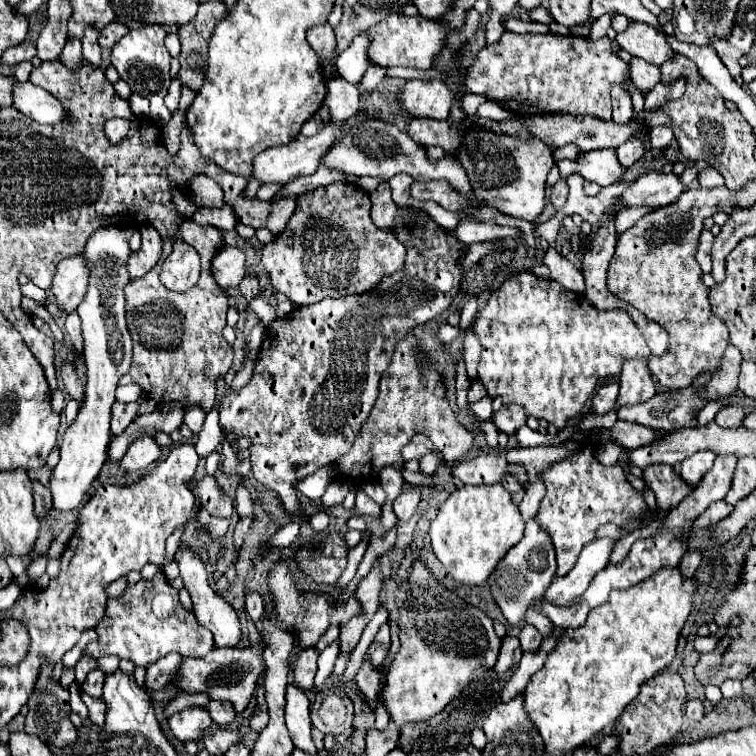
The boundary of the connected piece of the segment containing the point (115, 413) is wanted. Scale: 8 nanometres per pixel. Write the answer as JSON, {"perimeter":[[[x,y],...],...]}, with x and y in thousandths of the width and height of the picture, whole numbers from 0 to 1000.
{"perimeter":[[[153,530],[148,538],[148,575],[164,573],[164,567],[180,554],[183,549],[183,533],[159,533]]]}

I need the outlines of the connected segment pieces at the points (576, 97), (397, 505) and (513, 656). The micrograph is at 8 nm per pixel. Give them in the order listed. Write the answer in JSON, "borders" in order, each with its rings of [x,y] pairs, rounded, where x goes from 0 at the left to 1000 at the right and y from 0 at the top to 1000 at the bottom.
{"borders":[[[[667,41],[664,52],[643,60],[624,81],[616,102],[622,123],[643,123],[648,131],[664,136],[685,152],[704,149],[754,149],[788,152],[807,157],[807,110],[823,112],[831,102],[831,83],[825,83],[807,65],[799,49],[786,60],[772,49],[751,46],[704,46]]],[[[534,647],[524,660],[521,660],[521,679],[526,689],[540,689],[556,665],[556,655],[550,647]]],[[[669,843],[664,845],[664,858],[661,858],[661,869],[653,880],[653,890],[656,893],[672,893],[688,874],[690,869],[690,858],[683,843]]]]}

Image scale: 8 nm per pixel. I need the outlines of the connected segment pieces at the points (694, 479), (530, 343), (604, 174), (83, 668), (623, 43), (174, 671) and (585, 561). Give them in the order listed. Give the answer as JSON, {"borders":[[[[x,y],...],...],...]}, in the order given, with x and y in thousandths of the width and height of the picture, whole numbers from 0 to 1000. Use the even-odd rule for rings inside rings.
{"borders":[[[[939,594],[937,597],[921,597],[910,607],[905,607],[905,612],[899,615],[899,628],[905,628],[905,634],[910,634],[913,642],[926,639],[931,626],[942,618],[944,607],[947,607],[947,599]]],[[[688,361],[685,366],[669,369],[656,385],[651,385],[643,406],[632,414],[626,435],[638,454],[632,501],[640,507],[646,522],[651,528],[664,525],[667,533],[683,533],[693,538],[696,546],[722,554],[735,567],[746,567],[751,557],[770,544],[794,501],[820,496],[823,483],[833,475],[862,472],[854,448],[828,409],[788,411],[772,390],[751,385],[730,369],[714,369],[704,361]]],[[[788,197],[775,200],[765,208],[765,216],[743,210],[735,216],[741,224],[741,234],[749,237],[754,229],[765,226],[772,237],[788,239],[794,247],[804,247],[810,242],[817,242],[825,231],[825,221],[817,213],[815,197]]],[[[108,869],[103,877],[101,877],[101,903],[103,903],[103,914],[108,917],[108,903],[111,903],[111,898],[114,898],[114,893],[119,890],[119,888],[124,888],[130,880],[127,880],[127,872],[122,872],[122,869]]],[[[836,28],[825,44],[817,44],[815,52],[820,62],[836,75],[847,75],[870,89],[892,73],[889,62],[884,62],[881,46],[857,30]]],[[[233,864],[209,872],[193,885],[193,909],[201,914],[212,914],[222,909],[235,893],[238,880],[241,880],[241,866],[233,866]]],[[[786,713],[783,718],[778,718],[765,734],[757,755],[746,763],[735,763],[728,771],[725,782],[720,784],[720,792],[735,798],[738,803],[757,800],[759,792],[780,774],[786,761],[804,747],[810,721],[810,713]]]]}

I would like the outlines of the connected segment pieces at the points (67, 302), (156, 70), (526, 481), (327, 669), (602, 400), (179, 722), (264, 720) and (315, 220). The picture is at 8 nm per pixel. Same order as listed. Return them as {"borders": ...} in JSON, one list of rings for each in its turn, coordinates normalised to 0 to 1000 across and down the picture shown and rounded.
{"borders":[[[[98,337],[77,348],[77,358],[71,364],[66,388],[79,403],[79,409],[95,414],[108,401],[114,390],[114,377],[116,377],[116,358],[111,353],[111,340]]],[[[201,30],[169,41],[169,46],[164,46],[159,57],[153,57],[148,65],[148,86],[156,91],[159,102],[175,115],[177,123],[188,123],[188,128],[198,131],[198,144],[204,144],[204,160],[212,163],[222,163],[222,157],[228,157],[228,149],[217,139],[217,128],[225,112],[225,78],[228,78],[217,60],[217,52],[220,38],[209,30]]],[[[635,602],[627,607],[608,610],[598,620],[598,628],[616,642],[651,642],[661,636],[661,631],[677,628],[685,634],[693,649],[701,644],[701,628],[696,618],[688,612],[675,612],[664,602]]],[[[447,848],[437,851],[429,861],[423,861],[423,869],[421,869],[421,890],[415,896],[415,906],[413,906],[413,914],[421,914],[429,901],[434,898],[434,893],[439,890],[439,882],[442,882],[442,874],[447,869]]],[[[804,504],[799,507],[788,522],[786,522],[786,533],[783,533],[783,544],[788,549],[802,549],[810,538],[812,538],[812,530],[817,525],[817,504]]],[[[249,935],[243,940],[230,943],[225,951],[225,964],[233,978],[243,980],[259,980],[267,975],[267,970],[280,959],[278,940],[272,935]]],[[[344,933],[343,940],[331,952],[332,967],[343,971],[354,958],[356,947],[351,933]]],[[[450,239],[394,258],[392,279],[378,303],[347,327],[347,348],[365,388],[376,388],[386,403],[413,403],[429,393],[458,393],[492,382],[508,364],[532,356],[537,327],[489,292],[487,255]]]]}

